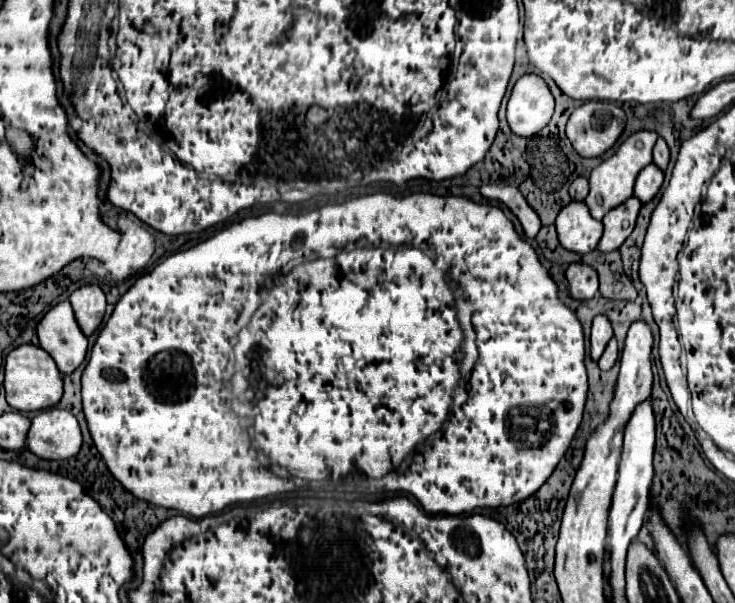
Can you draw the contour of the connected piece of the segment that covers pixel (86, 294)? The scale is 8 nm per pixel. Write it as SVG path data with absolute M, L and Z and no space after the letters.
M84 284L70 294L76 320L86 336L90 336L102 322L106 310L106 296L98 284Z

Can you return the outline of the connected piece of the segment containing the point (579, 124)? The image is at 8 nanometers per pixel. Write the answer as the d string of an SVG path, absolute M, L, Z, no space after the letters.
M592 100L572 112L566 136L580 156L596 158L614 146L624 126L626 114L618 104Z

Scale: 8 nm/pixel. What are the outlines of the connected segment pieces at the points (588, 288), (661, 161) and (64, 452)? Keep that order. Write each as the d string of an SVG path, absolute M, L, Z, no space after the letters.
M572 262L566 268L566 278L568 278L568 286L570 286L570 294L572 298L578 300L588 300L598 292L598 272L588 266L588 264L580 264L580 262Z
M658 138L658 140L656 140L656 146L654 146L654 164L656 164L656 166L660 166L662 170L666 170L668 160L670 160L668 144L666 144L666 140L664 140L664 138Z
M50 408L32 418L28 432L28 448L46 460L64 460L78 454L82 446L82 434L74 414Z

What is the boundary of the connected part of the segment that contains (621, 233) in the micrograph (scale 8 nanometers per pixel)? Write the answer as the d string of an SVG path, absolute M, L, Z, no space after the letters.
M636 196L628 198L624 204L612 208L604 218L604 234L598 242L598 250L600 252L612 252L618 250L622 246L622 242L632 234L634 224L636 224L636 216L640 210L642 202L636 200Z

